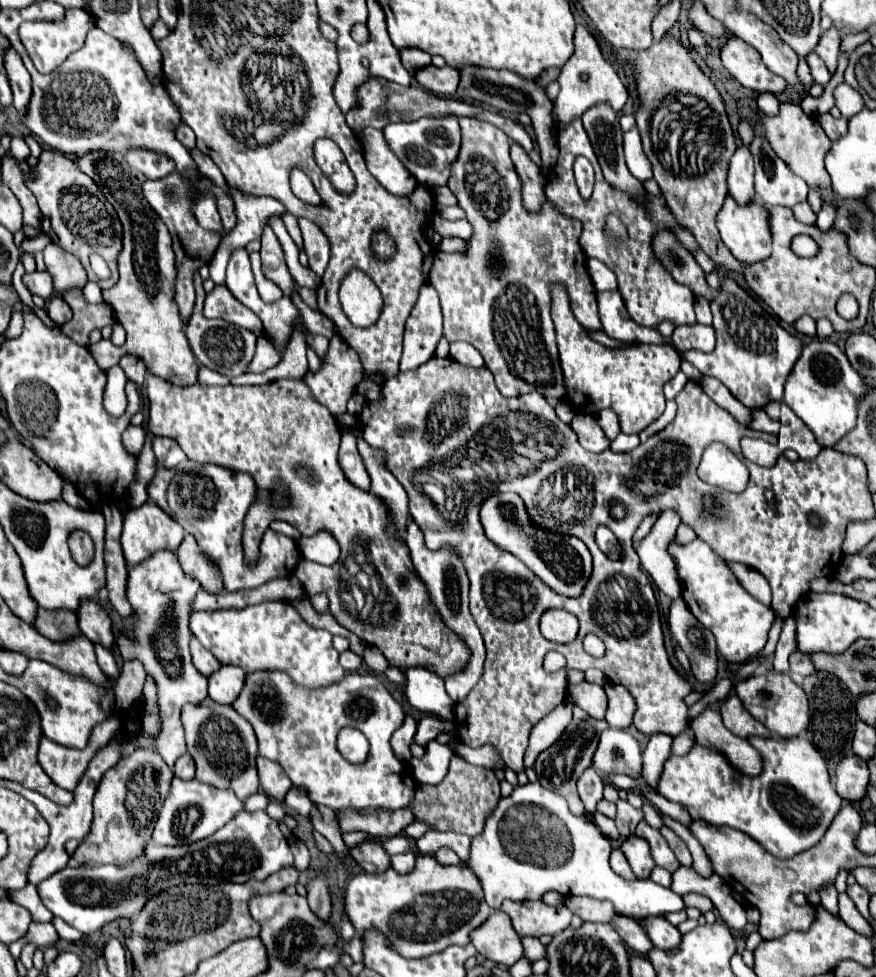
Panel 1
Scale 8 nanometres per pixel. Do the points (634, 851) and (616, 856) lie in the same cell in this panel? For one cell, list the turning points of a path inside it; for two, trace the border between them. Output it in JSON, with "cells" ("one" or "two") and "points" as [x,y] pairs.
{"cells":"two","points":[[620,849],[624,853],[637,879]]}

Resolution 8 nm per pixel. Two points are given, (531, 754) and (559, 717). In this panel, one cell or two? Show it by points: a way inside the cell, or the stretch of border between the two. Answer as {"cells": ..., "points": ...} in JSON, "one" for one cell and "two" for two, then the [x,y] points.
{"cells":"one","points":[[547,737]]}

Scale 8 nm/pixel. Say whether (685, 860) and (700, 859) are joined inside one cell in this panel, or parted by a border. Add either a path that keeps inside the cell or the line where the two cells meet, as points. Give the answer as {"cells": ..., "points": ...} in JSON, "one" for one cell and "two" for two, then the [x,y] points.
{"cells":"two","points":[[664,826],[675,831],[688,845],[691,857],[693,858],[692,867]]}

